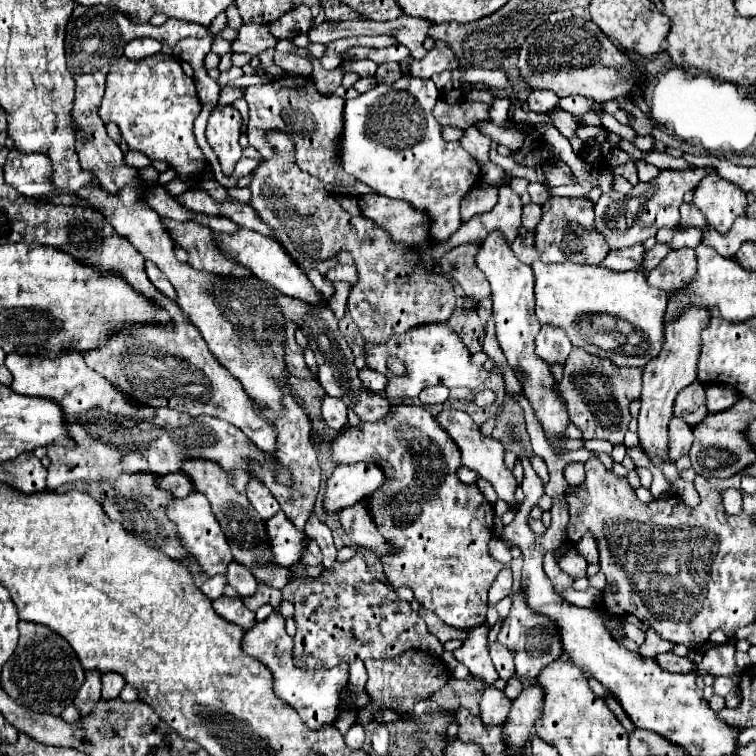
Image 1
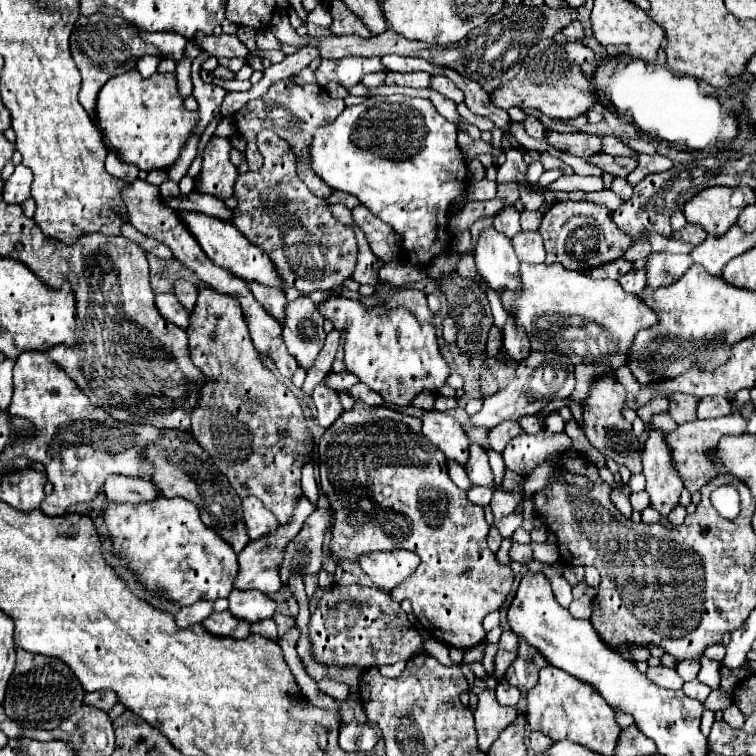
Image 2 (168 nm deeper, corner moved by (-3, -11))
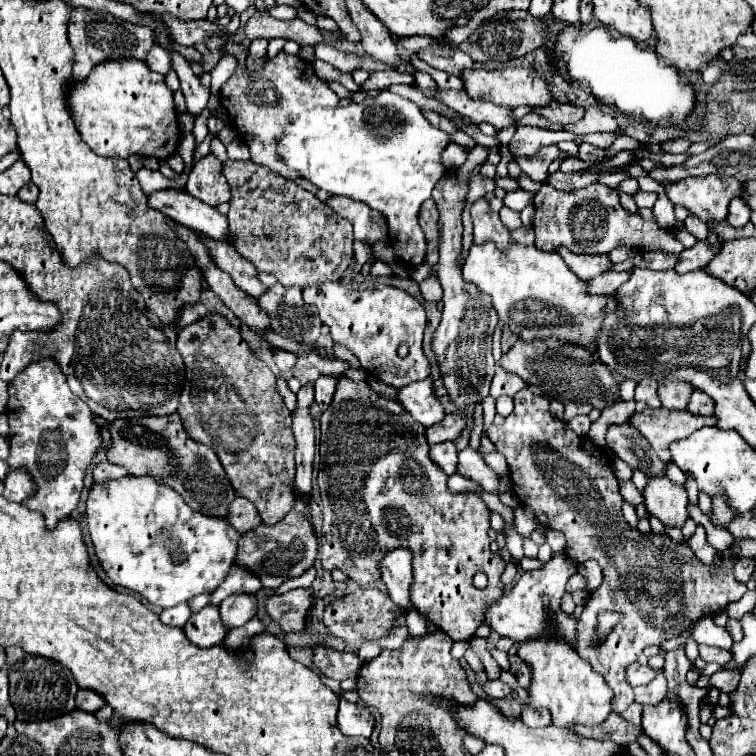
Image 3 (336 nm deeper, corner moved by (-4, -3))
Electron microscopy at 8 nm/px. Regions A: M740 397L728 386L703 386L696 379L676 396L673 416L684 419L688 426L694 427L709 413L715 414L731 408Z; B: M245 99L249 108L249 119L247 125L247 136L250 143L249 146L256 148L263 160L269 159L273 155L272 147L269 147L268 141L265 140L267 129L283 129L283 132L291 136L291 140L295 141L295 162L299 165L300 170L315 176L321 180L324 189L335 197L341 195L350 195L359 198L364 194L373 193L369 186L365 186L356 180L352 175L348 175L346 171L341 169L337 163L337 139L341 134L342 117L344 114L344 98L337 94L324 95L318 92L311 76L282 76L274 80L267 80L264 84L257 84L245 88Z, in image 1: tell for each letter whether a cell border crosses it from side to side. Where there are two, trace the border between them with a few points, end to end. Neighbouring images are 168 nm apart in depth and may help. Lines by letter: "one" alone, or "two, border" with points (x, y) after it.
A: two, border (705, 386), (704, 402), (708, 413)
B: one

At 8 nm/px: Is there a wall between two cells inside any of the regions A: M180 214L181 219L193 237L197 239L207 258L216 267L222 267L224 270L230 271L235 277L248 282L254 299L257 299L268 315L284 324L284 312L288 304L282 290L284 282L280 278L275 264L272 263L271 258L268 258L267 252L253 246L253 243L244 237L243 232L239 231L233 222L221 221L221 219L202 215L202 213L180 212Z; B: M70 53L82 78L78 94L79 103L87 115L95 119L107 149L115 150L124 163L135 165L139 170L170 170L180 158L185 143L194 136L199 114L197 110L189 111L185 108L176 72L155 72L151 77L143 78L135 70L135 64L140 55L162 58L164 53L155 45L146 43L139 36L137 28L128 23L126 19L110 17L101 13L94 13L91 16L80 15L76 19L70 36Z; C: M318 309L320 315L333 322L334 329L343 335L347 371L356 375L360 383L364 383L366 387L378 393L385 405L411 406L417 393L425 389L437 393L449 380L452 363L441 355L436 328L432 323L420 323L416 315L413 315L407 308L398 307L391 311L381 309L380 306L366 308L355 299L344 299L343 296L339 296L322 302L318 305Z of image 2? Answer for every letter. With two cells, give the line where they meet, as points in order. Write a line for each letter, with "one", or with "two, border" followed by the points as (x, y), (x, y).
A: two, border (248, 283), (254, 281), (281, 289)
B: two, border (134, 68), (114, 75), (98, 91), (95, 103), (95, 118)
C: one

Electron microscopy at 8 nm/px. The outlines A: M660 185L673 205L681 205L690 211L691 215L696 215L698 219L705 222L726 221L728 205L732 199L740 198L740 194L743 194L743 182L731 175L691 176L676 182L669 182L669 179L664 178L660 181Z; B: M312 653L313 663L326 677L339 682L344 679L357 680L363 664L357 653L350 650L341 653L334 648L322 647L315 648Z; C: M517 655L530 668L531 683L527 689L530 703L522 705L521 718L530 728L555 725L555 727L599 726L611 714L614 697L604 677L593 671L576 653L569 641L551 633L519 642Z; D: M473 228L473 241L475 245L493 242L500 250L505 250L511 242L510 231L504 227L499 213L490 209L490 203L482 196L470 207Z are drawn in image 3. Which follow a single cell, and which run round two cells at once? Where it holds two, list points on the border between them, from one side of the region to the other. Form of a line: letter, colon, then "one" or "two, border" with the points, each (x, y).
A: one
B: one
C: two, border (528, 705), (532, 707), (545, 707), (548, 710), (552, 723)
D: one

